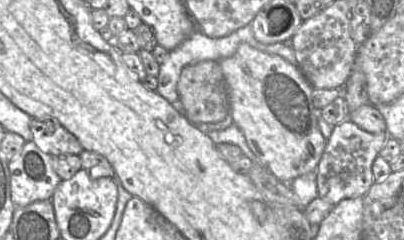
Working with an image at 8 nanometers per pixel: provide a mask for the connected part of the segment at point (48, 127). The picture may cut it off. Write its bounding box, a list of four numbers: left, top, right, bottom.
[31,118,84,156]

